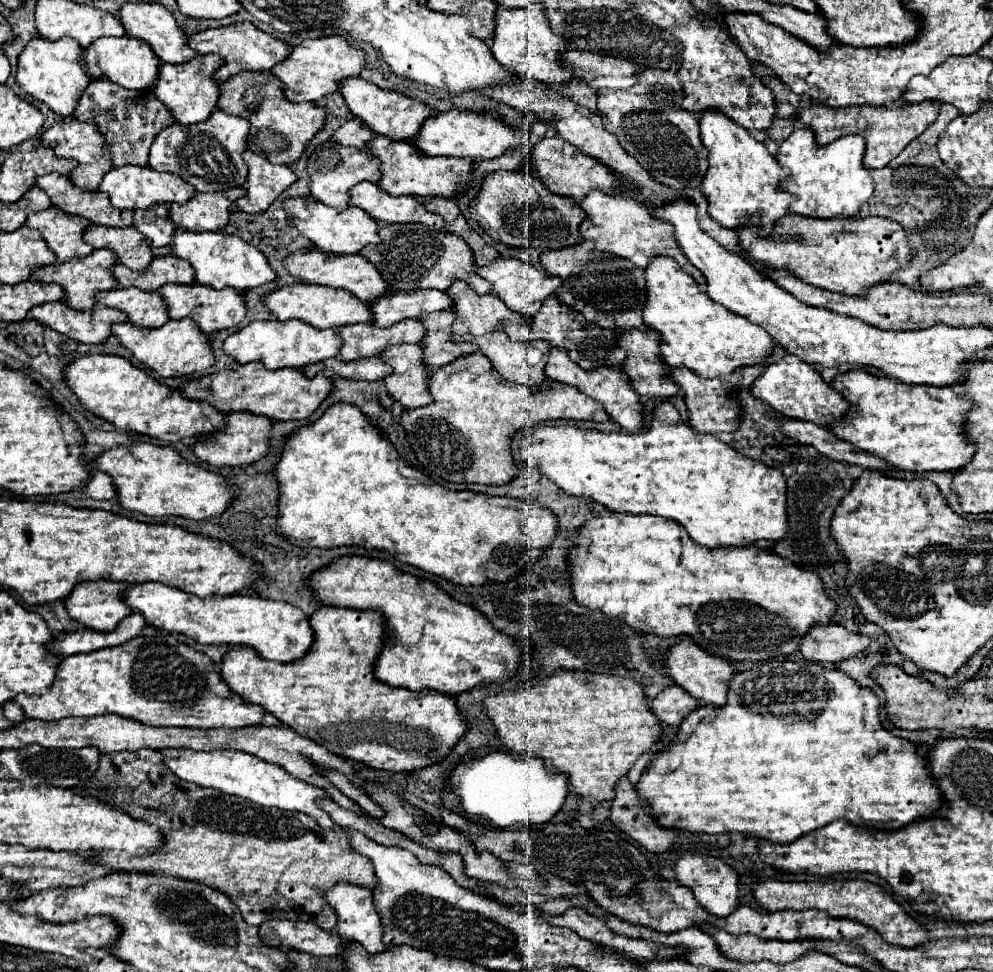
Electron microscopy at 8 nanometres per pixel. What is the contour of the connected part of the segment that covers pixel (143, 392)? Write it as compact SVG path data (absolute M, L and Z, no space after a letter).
M79 357L65 369L65 381L85 409L107 419L121 431L135 431L155 439L163 439L167 443L175 443L185 437L205 437L225 429L225 415L219 413L213 405L183 397L179 389L171 389L155 381L145 369L137 369L125 357Z

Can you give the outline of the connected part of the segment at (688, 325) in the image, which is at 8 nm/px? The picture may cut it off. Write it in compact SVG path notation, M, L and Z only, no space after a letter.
M655 257L645 269L647 305L645 323L661 333L661 357L669 367L689 367L705 379L731 375L749 365L763 365L777 343L771 335L711 301L671 257Z

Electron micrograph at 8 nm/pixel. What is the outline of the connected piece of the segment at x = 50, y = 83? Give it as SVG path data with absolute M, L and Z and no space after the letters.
M37 37L27 43L23 53L19 55L19 67L17 67L17 83L35 99L49 105L57 115L61 117L73 117L73 111L85 91L85 85L93 81L91 75L83 71L81 63L83 47L73 39L61 39L51 41Z

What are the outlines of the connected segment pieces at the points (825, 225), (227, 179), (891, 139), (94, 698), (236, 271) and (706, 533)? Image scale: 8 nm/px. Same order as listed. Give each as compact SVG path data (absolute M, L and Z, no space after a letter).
M789 215L775 227L773 239L757 237L757 227L737 231L743 249L771 269L789 269L797 279L845 295L867 295L871 287L891 279L895 271L909 265L913 247L901 223L885 217L831 217L815 219Z
M217 109L213 115L195 125L171 125L163 129L149 153L149 167L157 171L177 173L183 181L191 183L197 191L225 191L229 187L243 187L247 179L247 165L243 153L247 149L249 121L243 117L227 115Z
M923 101L919 105L907 107L869 107L869 105L851 105L843 109L831 109L825 105L811 105L799 111L797 119L815 131L817 143L831 143L845 135L861 135L867 141L865 149L865 167L867 169L883 169L891 159L895 159L915 137L919 137L939 115L937 101Z
M169 631L147 633L147 637L135 637L129 643L99 649L93 653L79 653L73 657L65 657L57 669L53 687L45 695L17 695L13 699L19 703L27 717L41 721L59 721L71 715L77 717L95 717L117 713L129 719L141 719L141 723L153 727L197 727L197 729L213 729L213 727L229 727L241 729L249 725L259 725L263 717L263 707L245 701L237 693L233 693L223 681L217 665L205 655L195 651L193 647L179 643L175 635Z
M175 231L173 239L173 255L189 261L197 273L197 283L209 285L213 289L233 287L237 291L249 291L253 287L261 287L269 281L275 281L275 271L271 269L267 257L255 249L253 245L245 243L239 237L227 233L191 233L191 231Z
M661 403L657 409L655 409L655 415L653 415L653 421L651 425L647 427L647 431L641 431L641 433L601 433L601 431L581 431L577 427L571 427L571 425L559 425L559 427L551 427L551 425L539 425L535 431L533 431L533 437L525 437L523 439L525 445L523 445L523 461L529 463L531 467L531 475L533 479L537 479L537 475L545 475L547 479L551 479L559 489L563 489L567 495L573 495L573 497L585 497L585 499L591 499L591 501L597 501L601 505L605 505L609 511L623 511L623 513L629 513L629 515L659 515L659 517L665 517L665 519L671 519L671 521L677 521L679 525L683 525L689 533L689 537L703 545L703 547L709 547L709 549L717 549L717 547L729 547L729 545L735 545L735 547L741 547L741 545L751 545L759 539L769 539L769 541L775 541L775 539L783 539L785 537L785 523L787 523L787 487L785 487L785 477L781 475L779 469L771 469L767 467L763 461L755 461L747 455L741 455L737 453L731 445L725 445L723 441L719 441L715 435L701 435L701 433L695 433L685 421L683 417L679 415L679 411L671 405L671 403Z

